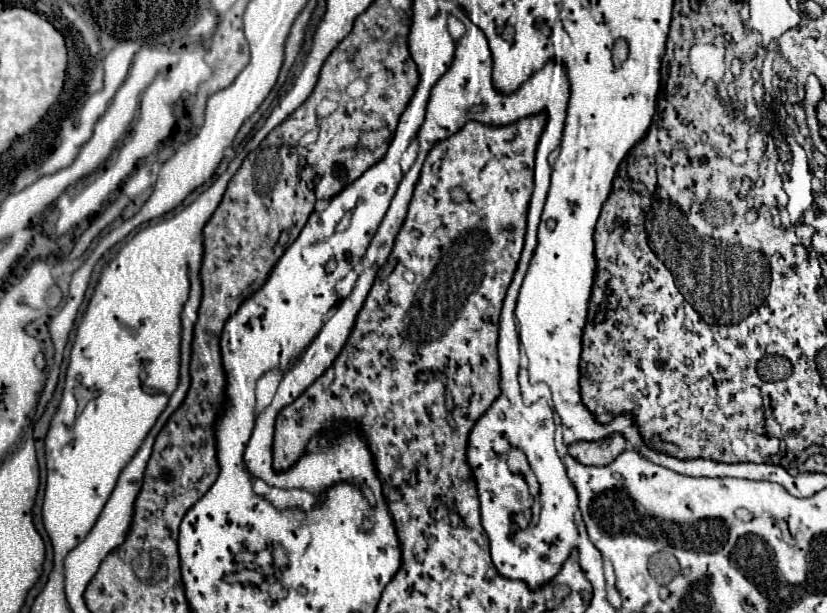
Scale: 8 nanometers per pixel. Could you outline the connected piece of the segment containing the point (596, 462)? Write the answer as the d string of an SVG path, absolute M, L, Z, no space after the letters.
M615 434L599 442L575 442L569 446L569 454L585 466L607 466L625 450L625 438Z

